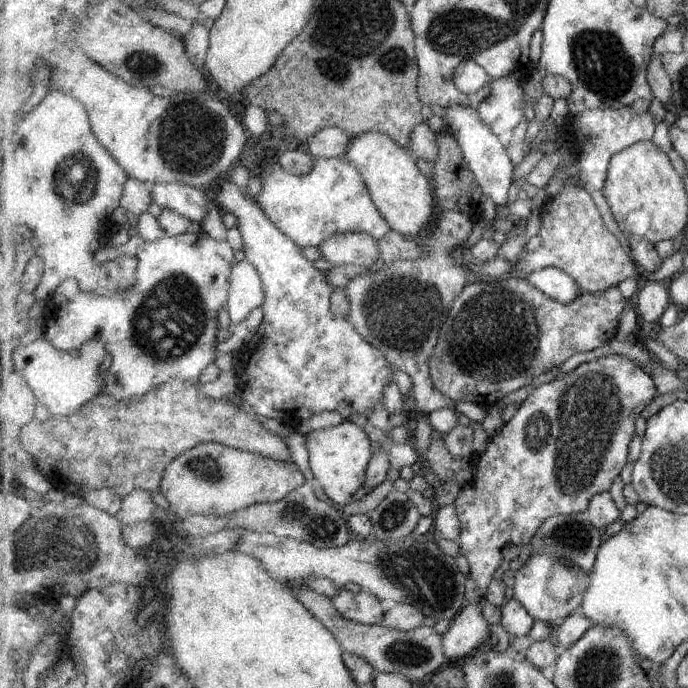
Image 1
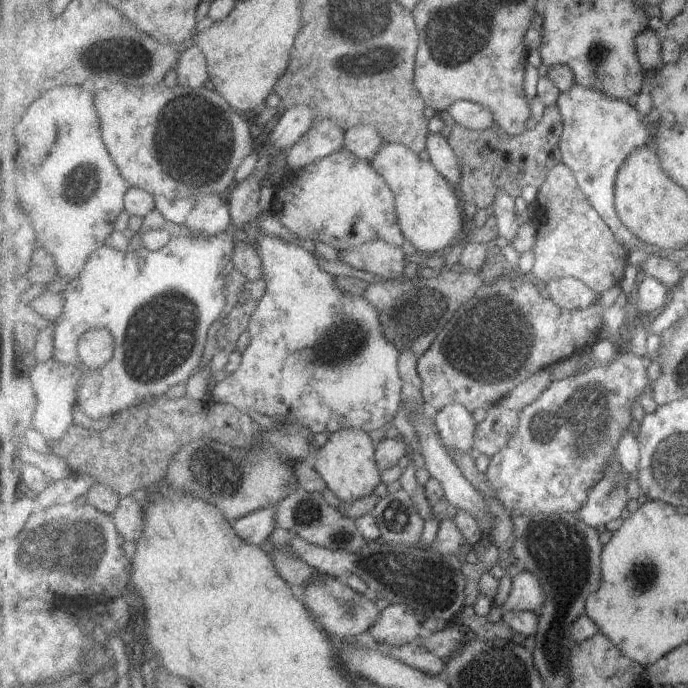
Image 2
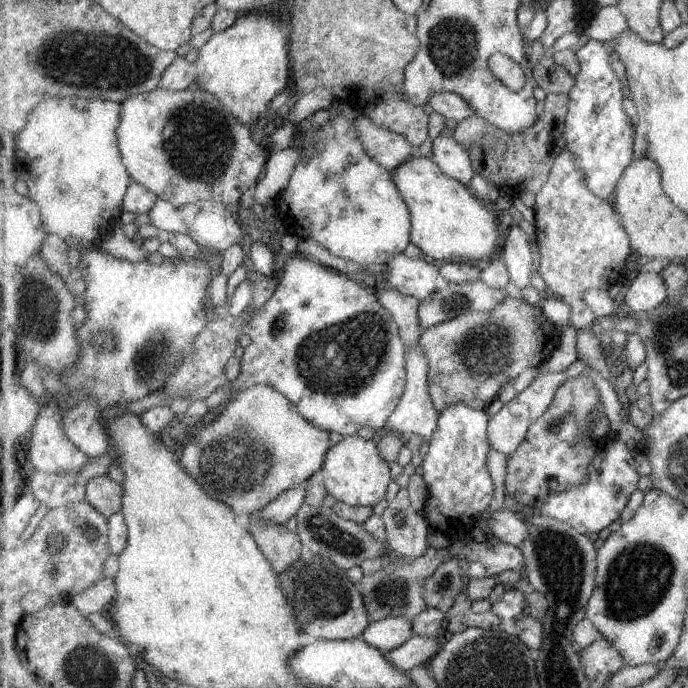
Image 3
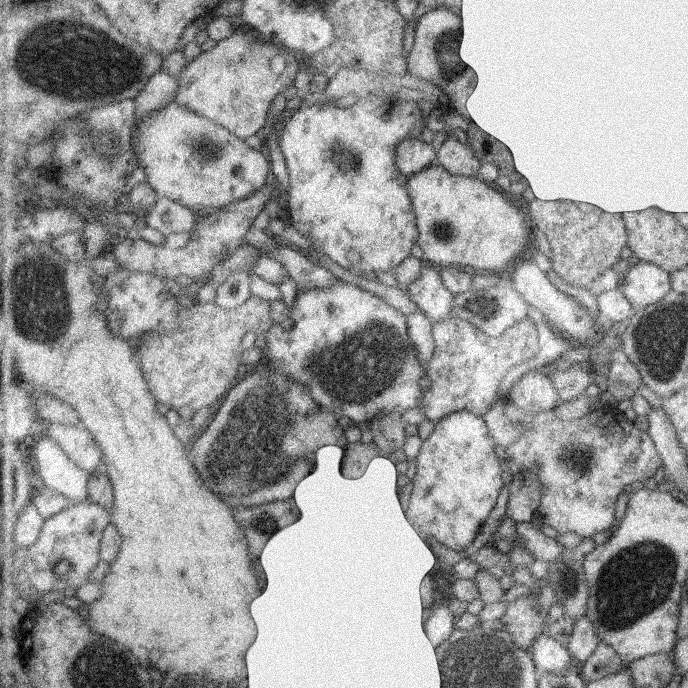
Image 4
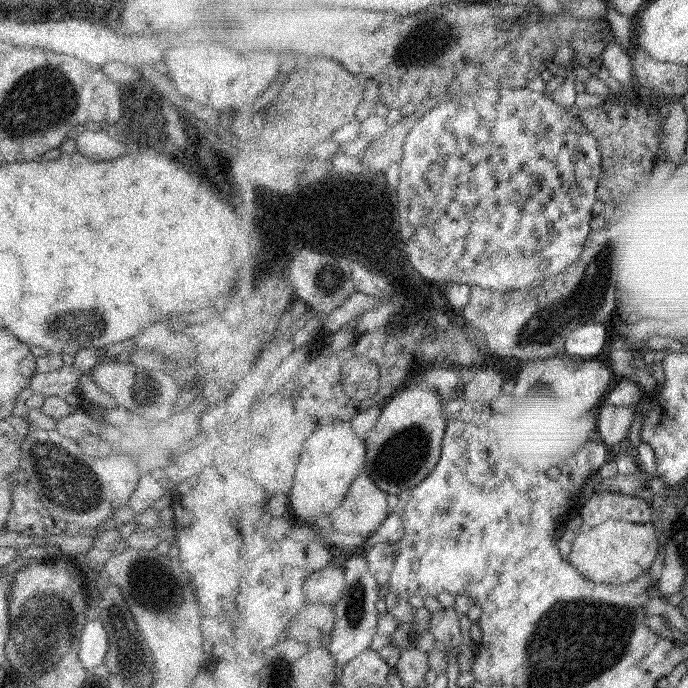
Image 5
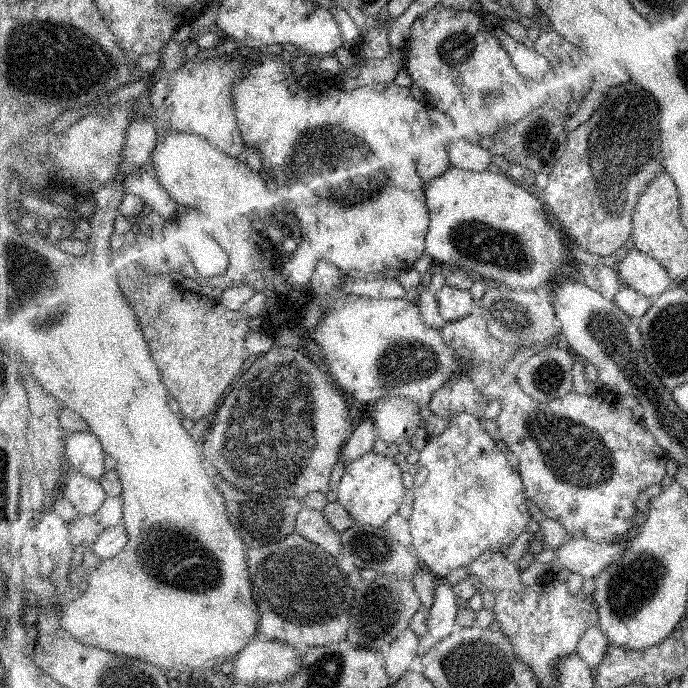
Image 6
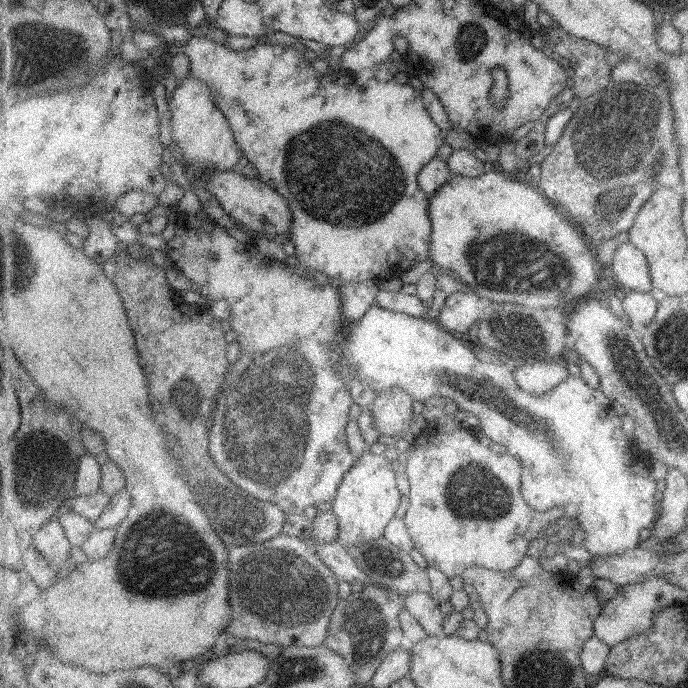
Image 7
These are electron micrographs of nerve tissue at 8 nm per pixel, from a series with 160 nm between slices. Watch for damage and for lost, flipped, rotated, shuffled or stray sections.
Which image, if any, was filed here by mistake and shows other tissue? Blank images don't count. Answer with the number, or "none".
5

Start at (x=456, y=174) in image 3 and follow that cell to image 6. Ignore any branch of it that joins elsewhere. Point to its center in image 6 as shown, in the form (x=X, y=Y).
(x=465, y=155)

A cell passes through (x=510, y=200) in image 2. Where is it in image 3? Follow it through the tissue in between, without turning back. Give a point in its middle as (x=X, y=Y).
(x=519, y=253)

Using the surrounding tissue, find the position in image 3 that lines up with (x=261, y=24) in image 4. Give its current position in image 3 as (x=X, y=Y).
(x=261, y=24)

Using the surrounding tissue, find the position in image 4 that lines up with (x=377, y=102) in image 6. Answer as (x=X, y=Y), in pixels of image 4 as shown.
(x=383, y=99)

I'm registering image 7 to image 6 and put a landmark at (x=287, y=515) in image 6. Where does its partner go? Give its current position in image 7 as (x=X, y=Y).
(x=281, y=518)

